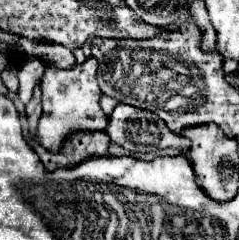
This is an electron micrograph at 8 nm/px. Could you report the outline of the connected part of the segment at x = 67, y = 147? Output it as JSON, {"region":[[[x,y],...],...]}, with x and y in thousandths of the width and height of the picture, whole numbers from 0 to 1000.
{"region":[[[151,354],[142,371],[142,463],[109,463],[109,496],[117,496],[117,538],[126,538],[126,604],[134,621],[167,646],[167,663],[184,671],[184,696],[192,704],[234,704],[226,688],[243,696],[285,696],[285,688],[318,688],[335,671],[351,671],[351,654],[377,654],[377,646],[444,646],[444,621],[460,604],[460,571],[444,546],[318,546],[318,554],[293,554],[251,629],[243,638],[218,638],[201,621],[184,621],[167,604],[167,588],[151,588],[151,538],[159,538],[159,504],[167,504],[167,479],[176,479],[176,379],[167,379],[167,354]]]}

